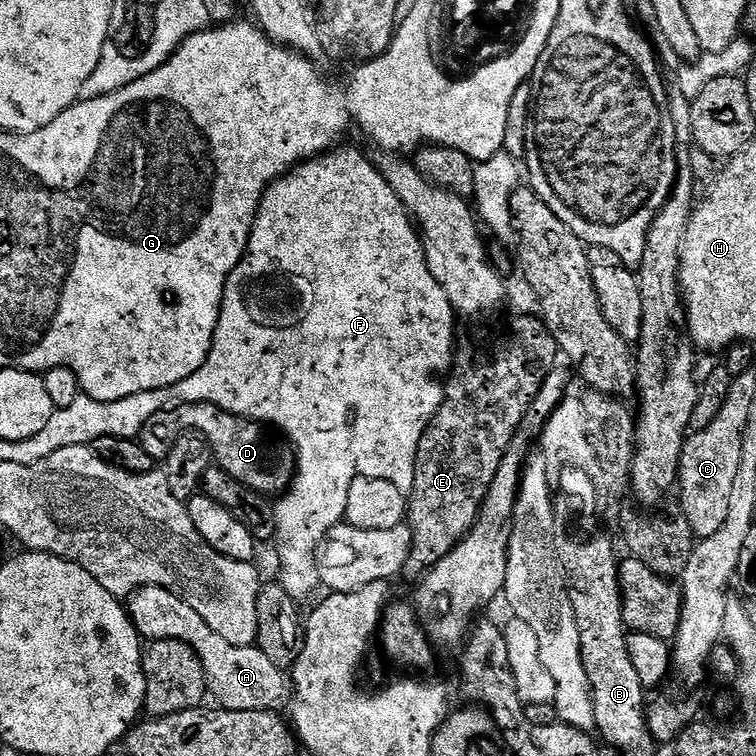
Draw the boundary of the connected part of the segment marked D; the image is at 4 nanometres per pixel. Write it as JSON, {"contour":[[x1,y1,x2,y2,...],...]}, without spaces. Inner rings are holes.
{"contour":[[179,404,177,408,165,408,164,411,154,414,150,422,146,422,138,439,153,462,164,462,174,450,182,429,201,432,212,448,218,467,226,470,226,474,238,478,238,482,250,486,255,492,276,498,292,487,292,481,296,478,295,451,284,442,272,444,271,438,264,433,267,432,265,425,247,420,245,416,230,414,213,404]]}

